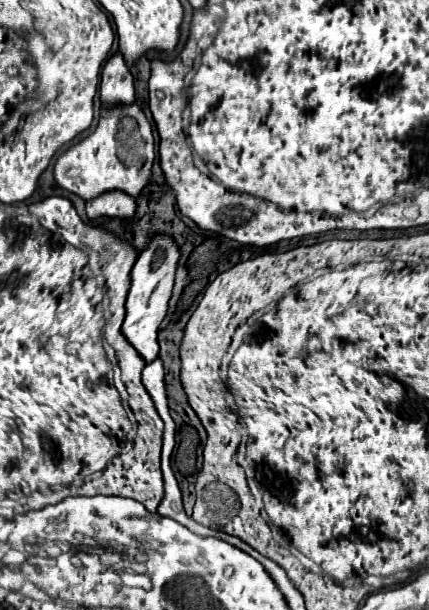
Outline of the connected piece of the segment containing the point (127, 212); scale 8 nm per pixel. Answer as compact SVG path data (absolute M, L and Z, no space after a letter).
M106 191L98 199L86 201L86 213L90 219L102 219L102 217L130 219L134 211L136 211L136 203L124 191Z

